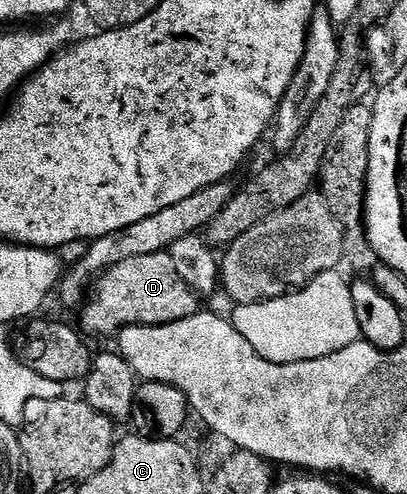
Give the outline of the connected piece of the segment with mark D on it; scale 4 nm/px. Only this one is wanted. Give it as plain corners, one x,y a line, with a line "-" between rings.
165,251
149,253
145,257
129,257
129,261
113,265
94,280
89,298
78,312
78,326
88,336
115,337
126,327
156,327
193,317
200,314
199,303
200,296
189,284
181,281
181,273
177,273
171,254

